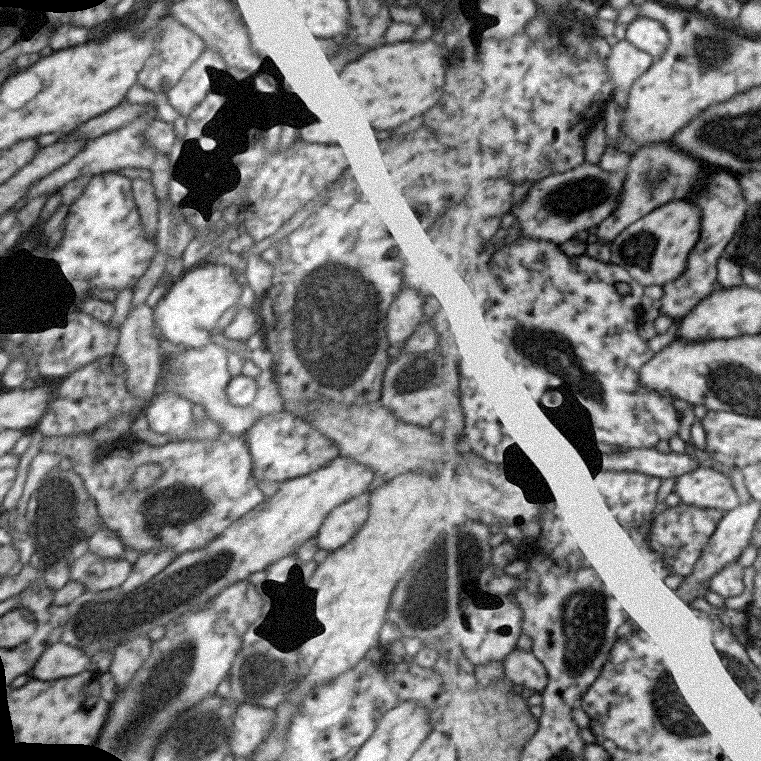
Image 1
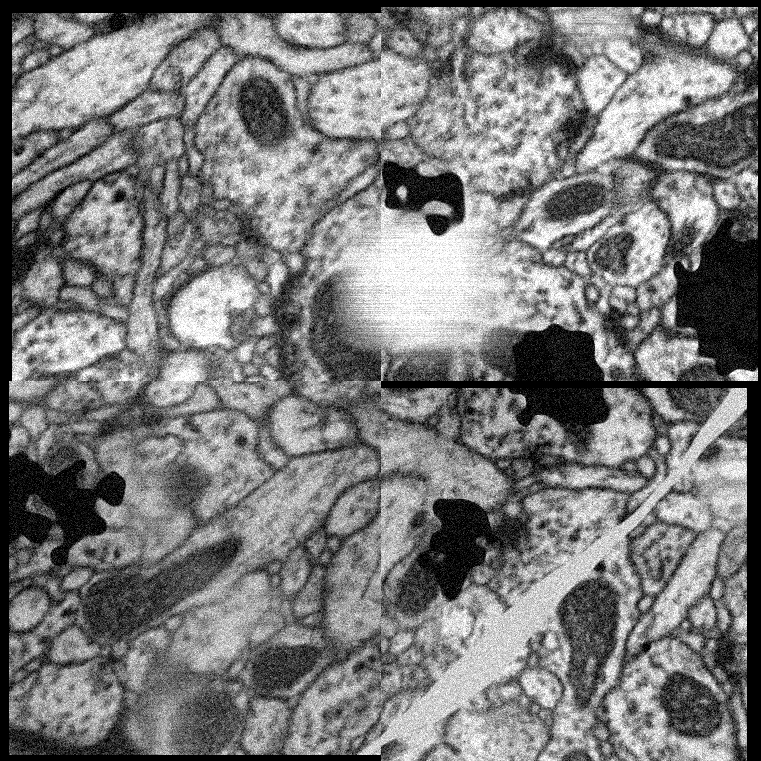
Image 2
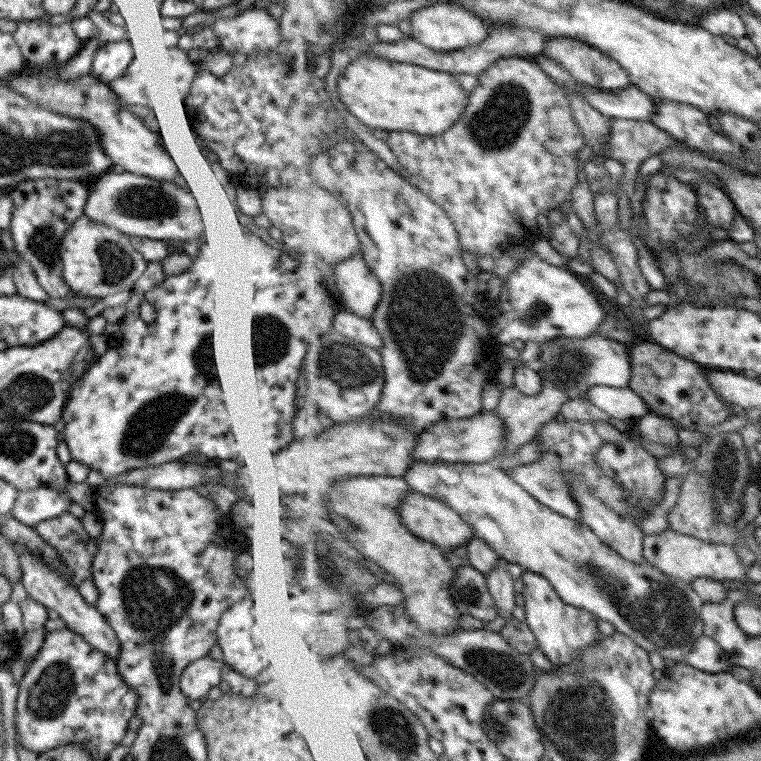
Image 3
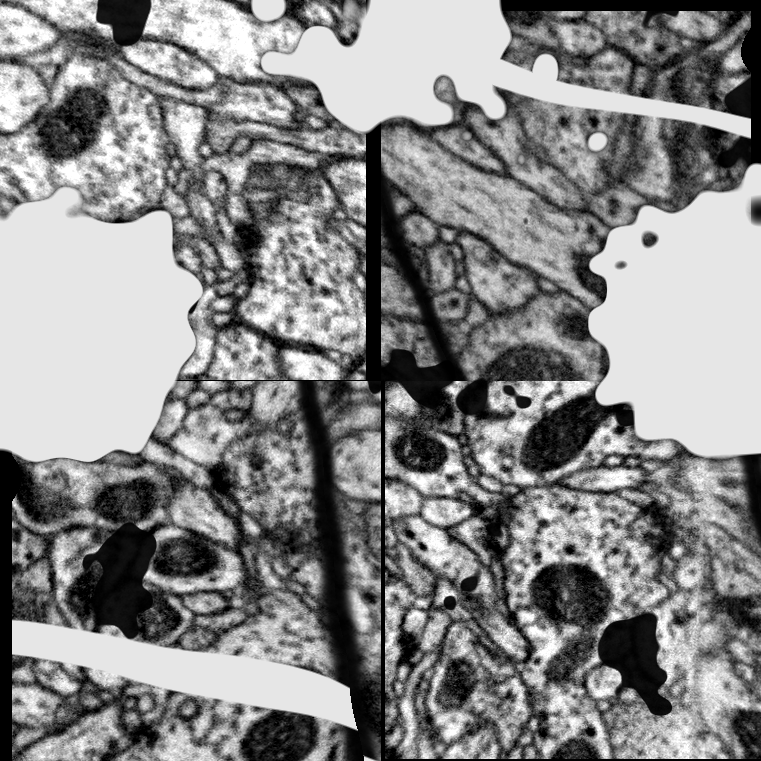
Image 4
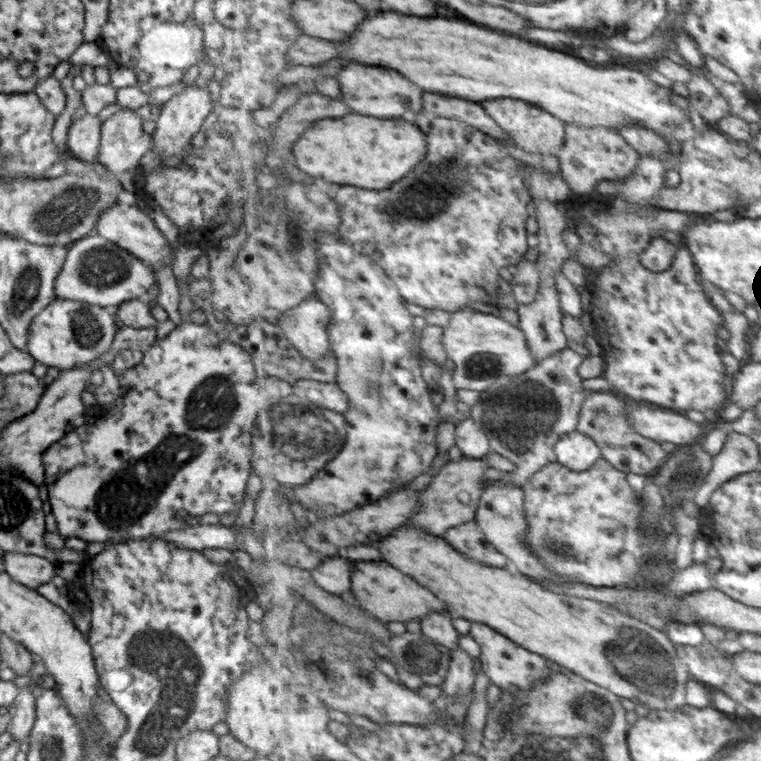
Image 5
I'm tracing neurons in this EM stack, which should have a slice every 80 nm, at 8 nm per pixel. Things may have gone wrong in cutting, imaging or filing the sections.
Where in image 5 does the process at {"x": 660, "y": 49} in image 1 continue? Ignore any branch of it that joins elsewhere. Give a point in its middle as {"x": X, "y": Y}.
{"x": 84, "y": 139}

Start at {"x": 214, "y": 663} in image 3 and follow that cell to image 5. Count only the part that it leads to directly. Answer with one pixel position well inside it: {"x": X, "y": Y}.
{"x": 196, "y": 748}

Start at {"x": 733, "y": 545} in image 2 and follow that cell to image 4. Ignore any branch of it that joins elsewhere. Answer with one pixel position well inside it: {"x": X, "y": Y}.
{"x": 421, "y": 580}

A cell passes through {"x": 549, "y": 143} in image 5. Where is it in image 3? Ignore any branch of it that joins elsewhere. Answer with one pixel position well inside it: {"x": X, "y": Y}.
{"x": 591, "y": 66}

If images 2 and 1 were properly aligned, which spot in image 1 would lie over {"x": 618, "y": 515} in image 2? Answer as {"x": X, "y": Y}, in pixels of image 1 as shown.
{"x": 653, "y": 499}

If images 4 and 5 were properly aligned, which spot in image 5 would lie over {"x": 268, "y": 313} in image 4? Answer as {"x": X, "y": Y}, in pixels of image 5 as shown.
{"x": 629, "y": 380}

